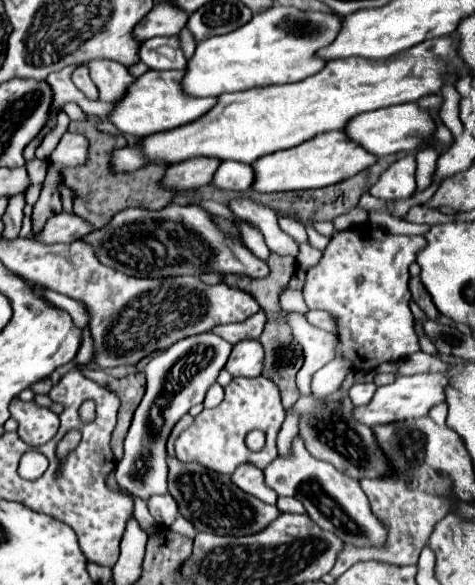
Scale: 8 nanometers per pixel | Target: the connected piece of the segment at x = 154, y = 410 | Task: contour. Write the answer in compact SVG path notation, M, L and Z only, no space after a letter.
M201 333L185 337L171 345L161 357L155 357L147 367L147 393L135 411L129 433L125 437L125 455L117 463L115 479L121 487L147 501L151 495L167 493L165 477L165 443L173 425L195 405L203 403L207 389L217 381L219 371L225 367L231 353L231 343L215 333Z

